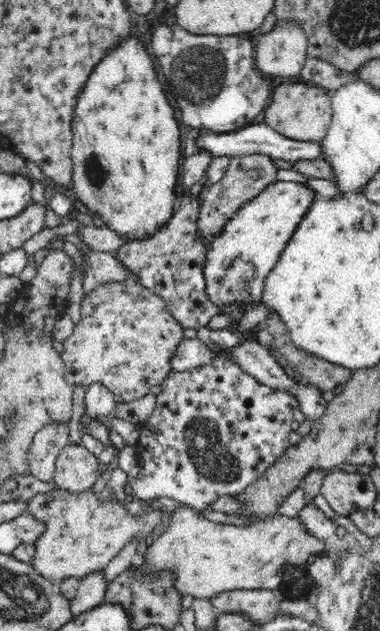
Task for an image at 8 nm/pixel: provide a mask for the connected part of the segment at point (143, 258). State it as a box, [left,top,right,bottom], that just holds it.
[114,194,234,330]

